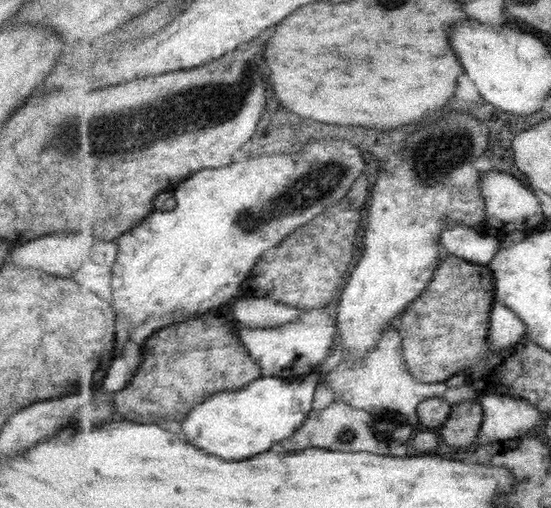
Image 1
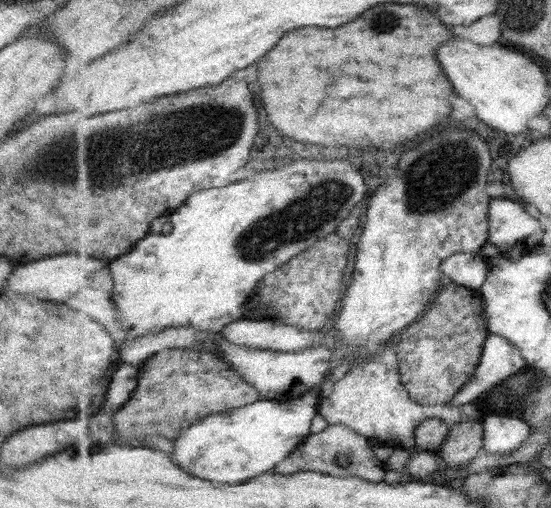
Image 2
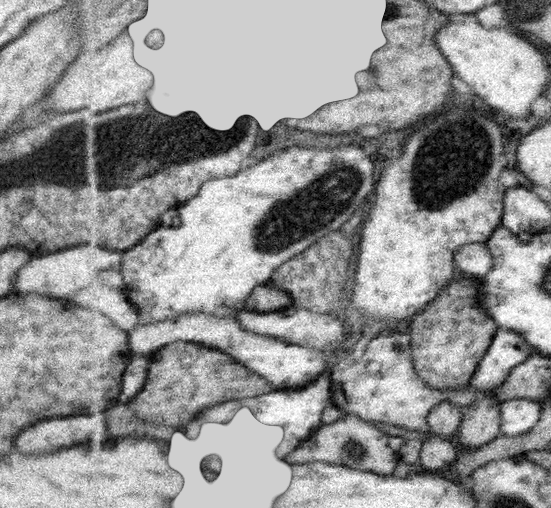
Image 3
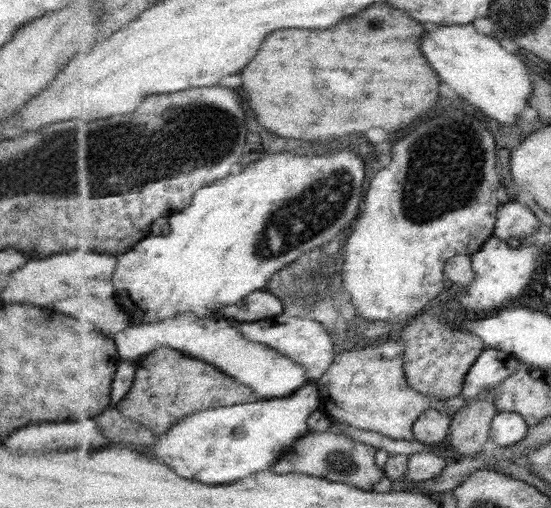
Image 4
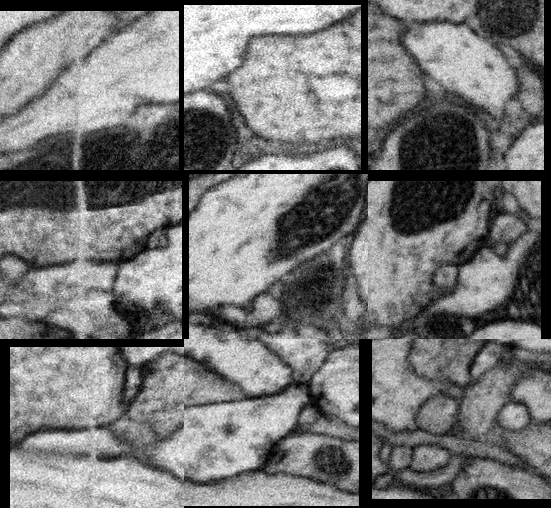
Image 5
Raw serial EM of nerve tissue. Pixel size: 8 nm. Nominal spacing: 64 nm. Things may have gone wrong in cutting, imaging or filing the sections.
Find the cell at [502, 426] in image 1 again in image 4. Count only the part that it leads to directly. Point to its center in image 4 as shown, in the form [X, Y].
[509, 428]

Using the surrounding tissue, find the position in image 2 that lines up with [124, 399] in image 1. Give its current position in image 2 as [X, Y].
[121, 422]

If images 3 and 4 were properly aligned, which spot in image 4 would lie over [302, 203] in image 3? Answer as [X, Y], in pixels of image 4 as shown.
[293, 213]

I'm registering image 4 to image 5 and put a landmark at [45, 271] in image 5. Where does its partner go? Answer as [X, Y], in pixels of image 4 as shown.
[47, 260]

